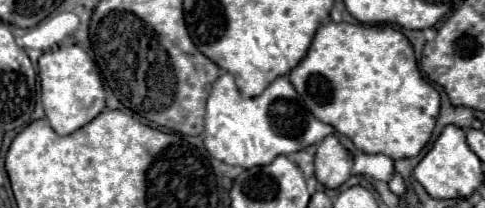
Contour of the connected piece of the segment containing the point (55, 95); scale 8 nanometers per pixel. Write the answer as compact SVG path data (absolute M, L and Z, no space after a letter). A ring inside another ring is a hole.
M65 45L57 51L47 51L39 57L41 99L45 115L57 135L69 135L89 121L93 121L105 109L105 89L93 59L79 45Z

